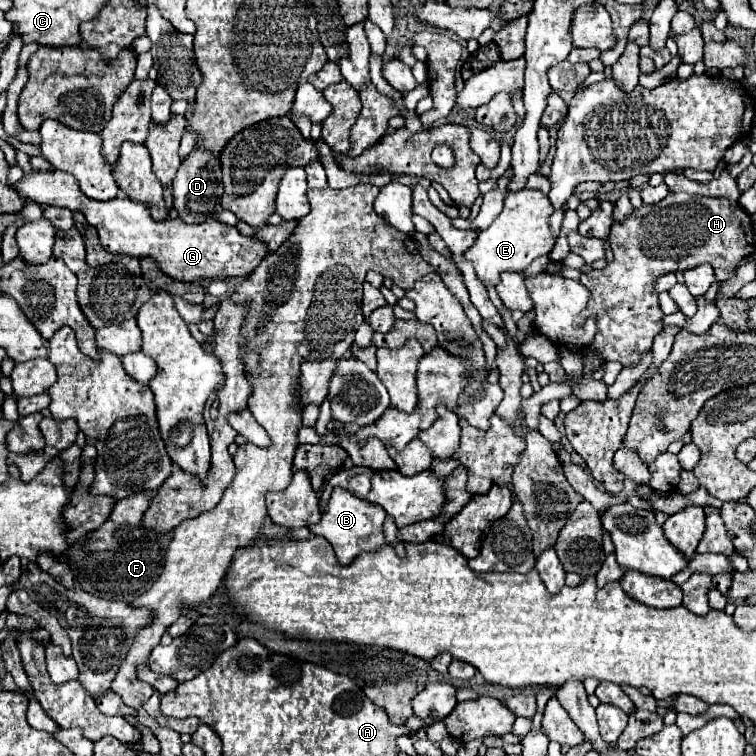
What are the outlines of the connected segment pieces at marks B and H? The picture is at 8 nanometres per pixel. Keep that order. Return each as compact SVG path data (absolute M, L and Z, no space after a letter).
M335 488L331 492L331 498L327 502L327 510L321 518L319 524L313 524L309 526L309 530L315 534L315 536L323 536L335 550L335 556L339 560L339 564L347 566L353 562L353 558L361 552L367 552L367 550L377 550L385 544L385 538L383 538L383 520L385 520L385 510L381 510L381 506L373 506L371 502L367 500L361 500L357 498L353 492L345 490L345 488Z
M687 192L667 194L667 198L663 198L657 204L649 204L649 206L643 204L625 222L615 222L609 234L615 260L607 264L603 270L587 270L581 276L581 284L591 290L591 300L585 314L597 316L597 334L593 338L591 348L595 348L603 360L619 360L623 366L637 364L641 354L651 350L653 338L663 328L661 324L663 312L657 302L657 292L653 290L655 278L667 272L677 272L677 270L683 272L687 268L695 268L707 262L713 266L717 280L729 280L735 274L735 266L745 256L753 254L755 250L753 238L755 232L753 232L751 216L737 202L729 202L725 198L695 196Z

